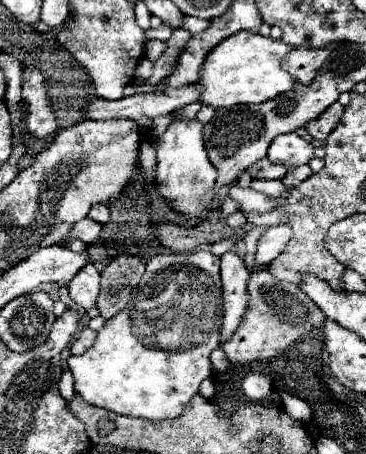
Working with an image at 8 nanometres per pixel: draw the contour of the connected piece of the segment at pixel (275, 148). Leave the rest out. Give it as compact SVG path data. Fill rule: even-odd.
M296 133L276 137L268 149L268 159L288 165L290 171L298 165L308 163L312 157L314 157L314 145L304 141Z

